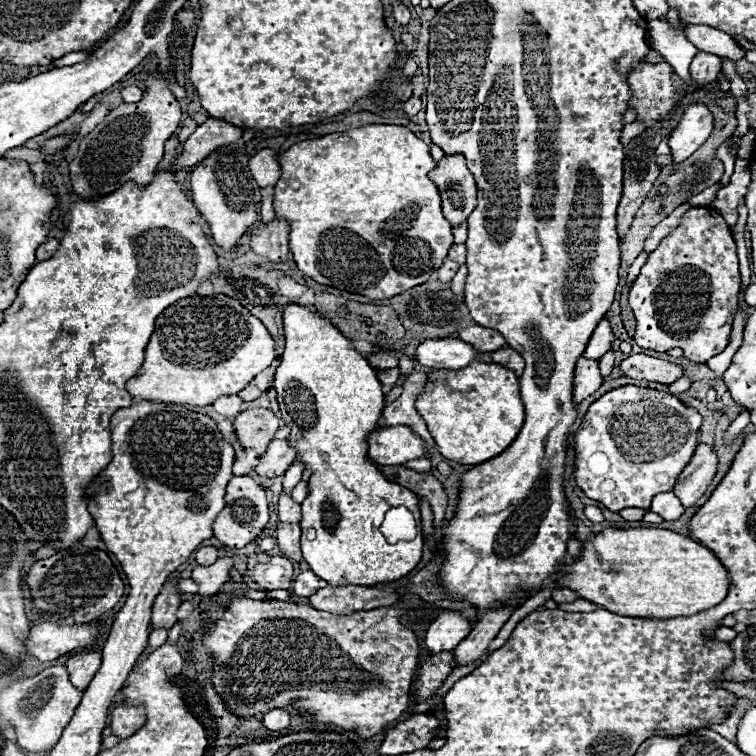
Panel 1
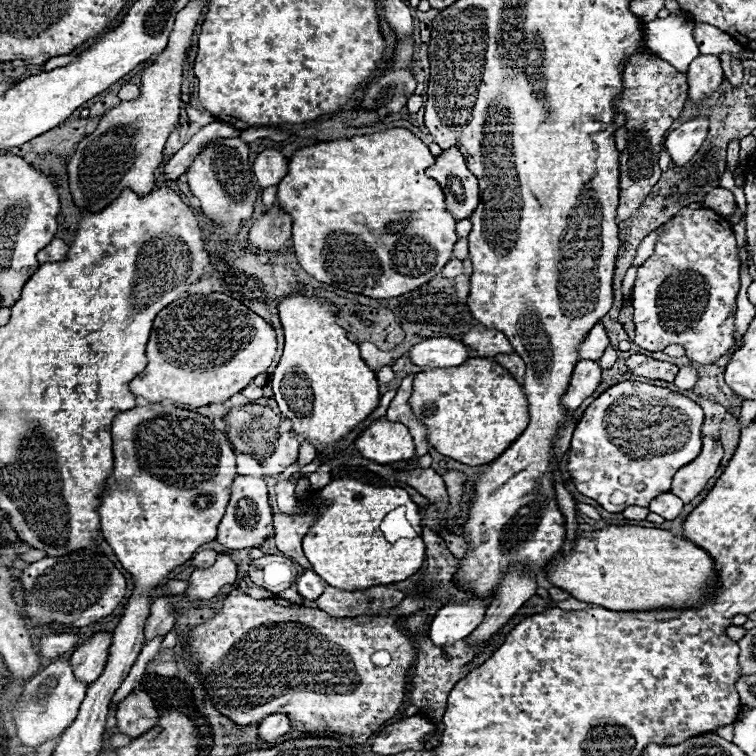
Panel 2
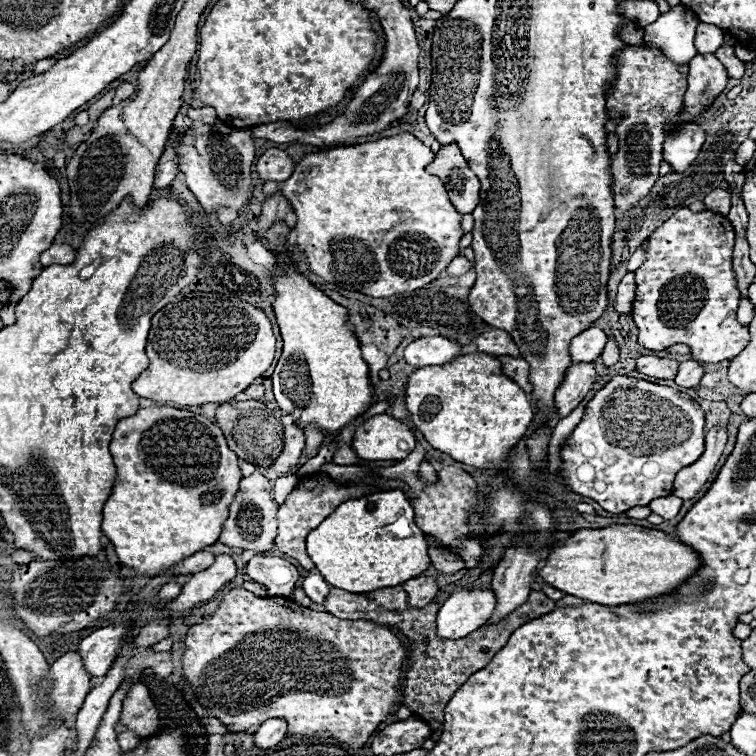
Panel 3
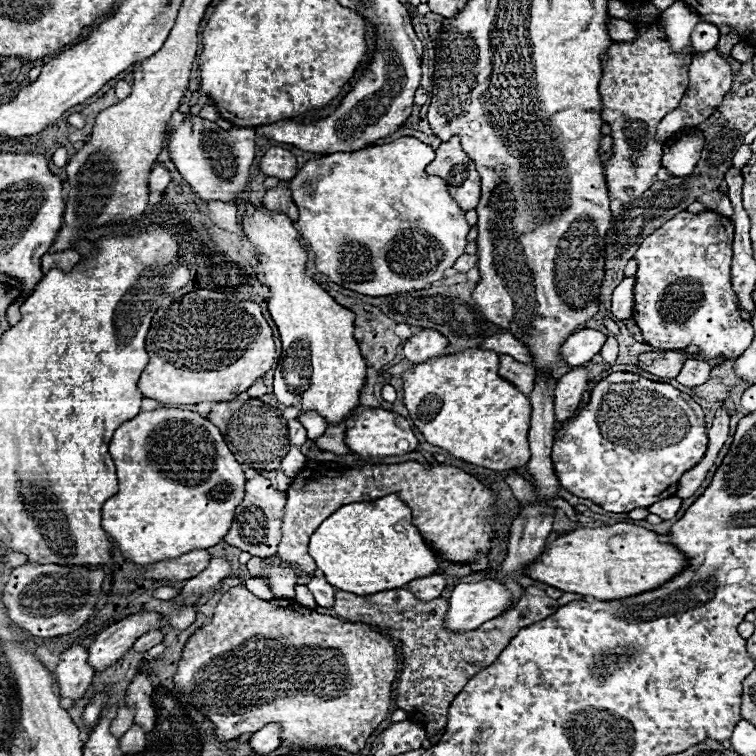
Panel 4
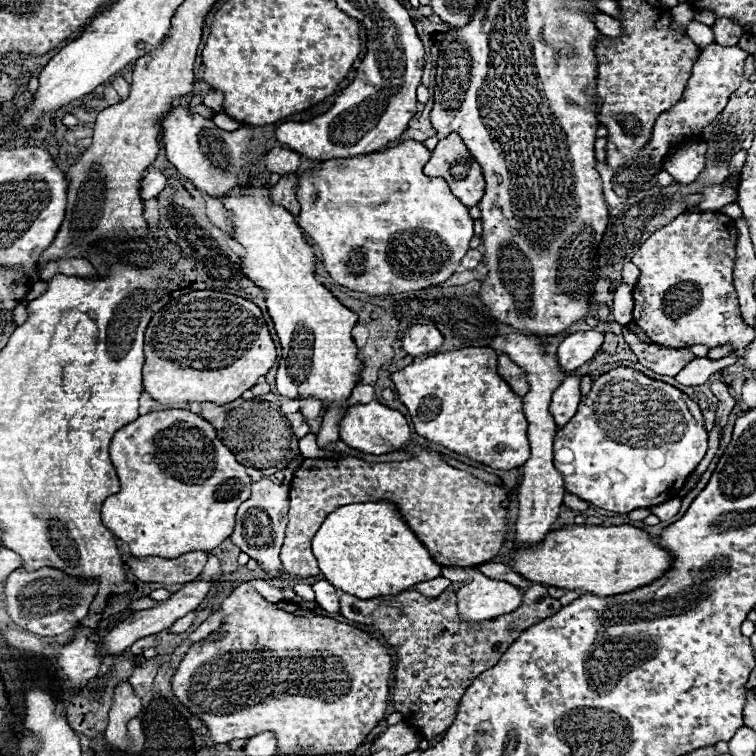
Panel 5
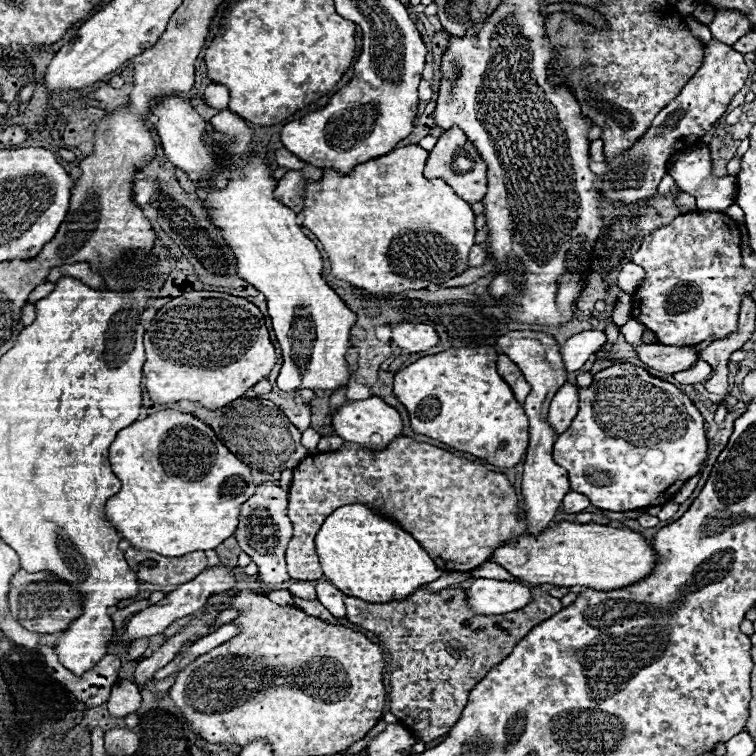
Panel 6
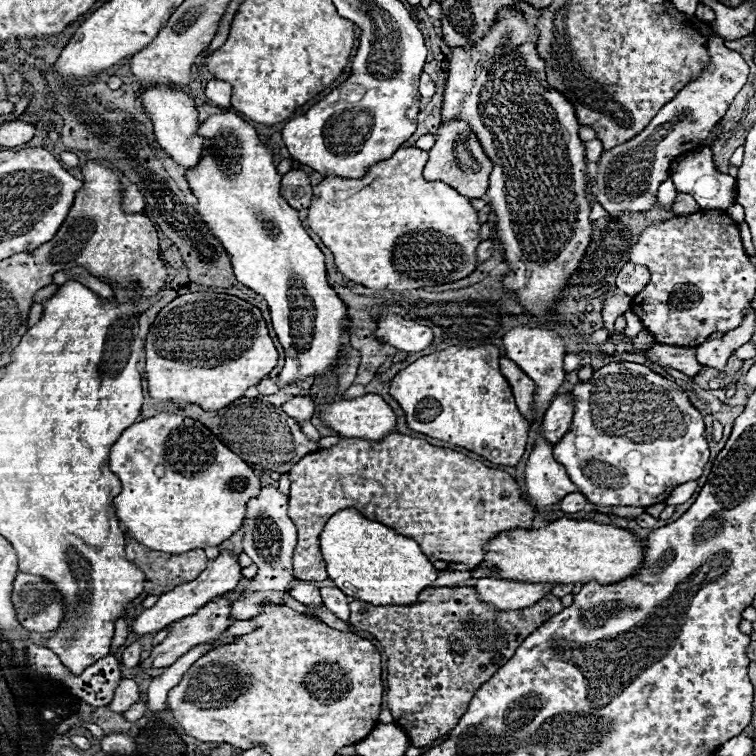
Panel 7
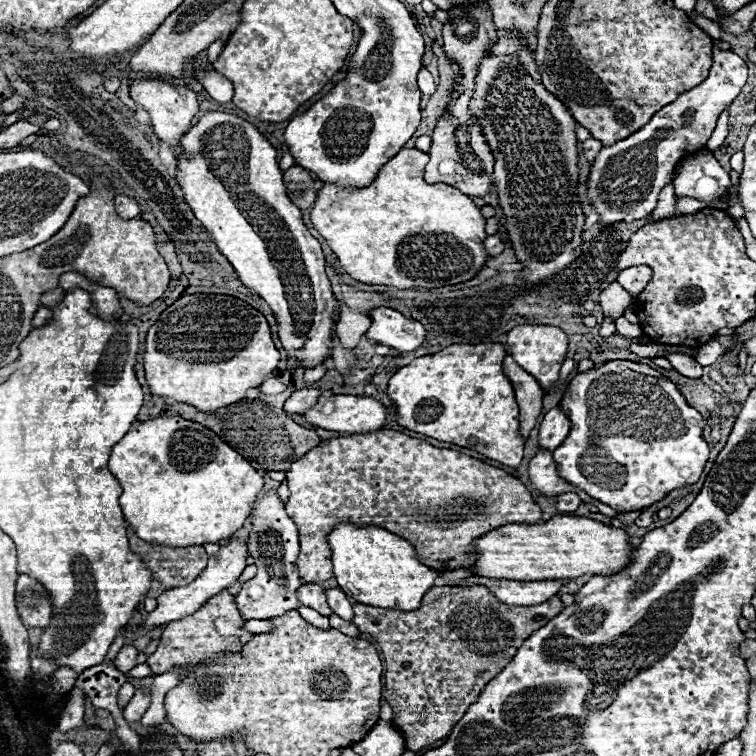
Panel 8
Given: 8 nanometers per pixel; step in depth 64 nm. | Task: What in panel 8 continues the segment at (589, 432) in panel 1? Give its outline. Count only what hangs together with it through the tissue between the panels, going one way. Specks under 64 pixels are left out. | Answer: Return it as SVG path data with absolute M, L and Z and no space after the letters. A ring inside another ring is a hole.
M610 360L586 374L576 374L562 396L560 406L566 408L572 422L570 434L554 450L554 460L562 478L620 512L648 508L666 498L672 490L698 482L708 462L708 444L702 438L702 414L684 400L674 382L646 364Z

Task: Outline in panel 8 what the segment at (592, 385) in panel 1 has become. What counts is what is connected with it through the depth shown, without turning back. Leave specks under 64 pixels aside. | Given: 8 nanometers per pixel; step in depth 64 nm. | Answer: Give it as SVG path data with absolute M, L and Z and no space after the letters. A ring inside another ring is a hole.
M554 406L540 424L538 442L548 452L554 452L554 448L558 448L558 444L562 444L562 440L568 436L568 432L570 432L570 420L568 420L566 412L560 406Z

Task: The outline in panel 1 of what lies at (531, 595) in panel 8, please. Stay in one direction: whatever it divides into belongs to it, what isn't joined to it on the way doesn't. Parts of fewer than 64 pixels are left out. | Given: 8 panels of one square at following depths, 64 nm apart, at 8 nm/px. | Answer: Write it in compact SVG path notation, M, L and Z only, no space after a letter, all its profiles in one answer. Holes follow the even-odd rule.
M444 612L438 616L426 632L428 654L440 654L442 650L454 650L470 632L470 622L462 612Z

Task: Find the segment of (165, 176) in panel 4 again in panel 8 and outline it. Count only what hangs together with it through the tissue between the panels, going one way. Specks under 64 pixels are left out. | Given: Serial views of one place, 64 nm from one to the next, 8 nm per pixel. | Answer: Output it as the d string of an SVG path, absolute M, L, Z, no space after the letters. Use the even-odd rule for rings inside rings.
M118 194L114 202L116 202L116 212L118 212L120 218L130 220L130 218L138 218L140 216L140 204L132 196Z

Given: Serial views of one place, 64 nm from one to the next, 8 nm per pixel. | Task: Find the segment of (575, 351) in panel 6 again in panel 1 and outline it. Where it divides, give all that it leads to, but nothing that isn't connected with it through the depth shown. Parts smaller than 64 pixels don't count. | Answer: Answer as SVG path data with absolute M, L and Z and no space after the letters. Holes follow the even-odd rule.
M602 320L602 322L598 324L598 328L594 330L594 334L592 334L592 338L590 338L590 342L588 342L586 350L584 350L584 356L598 360L598 358L602 358L608 350L612 350L612 342L614 342L612 326L610 326L608 320Z

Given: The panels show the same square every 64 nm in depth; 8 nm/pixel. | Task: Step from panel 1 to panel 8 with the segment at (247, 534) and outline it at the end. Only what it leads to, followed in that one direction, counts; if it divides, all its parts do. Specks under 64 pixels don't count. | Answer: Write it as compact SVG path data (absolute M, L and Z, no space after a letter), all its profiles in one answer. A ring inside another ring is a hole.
M268 490L262 498L254 502L250 518L252 518L252 530L248 536L248 552L254 558L258 572L252 580L242 584L242 590L236 594L236 606L246 620L252 618L264 620L268 616L282 616L282 612L296 610L300 606L296 598L296 590L302 584L296 568L298 528L288 518L284 502L278 498L276 490Z

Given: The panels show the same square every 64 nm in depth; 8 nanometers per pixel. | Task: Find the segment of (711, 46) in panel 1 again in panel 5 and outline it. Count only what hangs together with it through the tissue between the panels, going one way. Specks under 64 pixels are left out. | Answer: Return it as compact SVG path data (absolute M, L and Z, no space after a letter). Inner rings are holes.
M692 22L690 28L688 28L688 36L692 38L692 42L704 50L706 46L714 44L714 32L712 32L712 26L706 26L702 22Z

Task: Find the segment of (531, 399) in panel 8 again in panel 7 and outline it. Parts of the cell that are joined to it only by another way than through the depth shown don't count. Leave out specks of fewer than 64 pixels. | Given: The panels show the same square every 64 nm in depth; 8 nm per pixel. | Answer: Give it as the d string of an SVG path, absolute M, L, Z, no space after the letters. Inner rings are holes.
M506 356L500 358L500 372L510 382L520 412L528 420L532 420L532 416L530 416L530 404L532 404L532 394L534 394L534 382L510 358L506 358Z

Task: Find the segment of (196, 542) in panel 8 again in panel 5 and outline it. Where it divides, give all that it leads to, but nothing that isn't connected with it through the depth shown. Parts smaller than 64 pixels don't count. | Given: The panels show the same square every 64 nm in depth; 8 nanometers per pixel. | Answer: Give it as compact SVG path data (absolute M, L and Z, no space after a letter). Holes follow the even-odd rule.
M170 408L138 416L114 434L110 458L120 478L120 492L102 504L102 522L138 560L148 556L176 558L194 550L210 552L230 536L236 510L250 494L252 480L246 468L220 442L214 426L190 410Z

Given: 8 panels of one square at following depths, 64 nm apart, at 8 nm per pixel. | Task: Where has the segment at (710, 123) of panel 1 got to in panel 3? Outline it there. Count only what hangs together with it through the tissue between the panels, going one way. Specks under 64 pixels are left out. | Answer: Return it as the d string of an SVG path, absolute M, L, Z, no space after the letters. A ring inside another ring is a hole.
M682 124L678 130L670 132L664 142L664 160L676 170L686 170L698 156L704 144L704 130L700 124Z

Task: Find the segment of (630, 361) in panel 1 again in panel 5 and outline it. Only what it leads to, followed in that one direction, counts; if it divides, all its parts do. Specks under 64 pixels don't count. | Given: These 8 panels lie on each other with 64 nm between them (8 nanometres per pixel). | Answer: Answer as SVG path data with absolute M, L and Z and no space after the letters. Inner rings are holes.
M629 325L624 326L624 335L626 341L632 344L638 362L662 376L676 376L690 360L696 358L690 348L662 348L658 344L644 344Z

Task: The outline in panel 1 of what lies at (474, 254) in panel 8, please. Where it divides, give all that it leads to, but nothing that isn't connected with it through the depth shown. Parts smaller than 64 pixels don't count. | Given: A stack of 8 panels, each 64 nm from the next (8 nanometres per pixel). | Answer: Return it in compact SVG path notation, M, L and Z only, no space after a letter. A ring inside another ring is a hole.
M368 124L362 128L354 128L343 133L333 133L320 136L316 140L304 140L288 148L284 154L280 154L280 168L282 176L274 184L274 212L278 218L286 220L290 226L290 250L294 254L296 266L318 284L334 286L338 290L346 290L350 294L360 294L370 300L382 300L396 296L400 292L406 292L418 284L424 284L444 262L448 248L452 246L452 228L448 220L442 216L442 200L440 192L434 186L434 182L428 178L428 172L436 168L436 162L430 156L430 148L414 136L406 126L394 126L394 124Z

